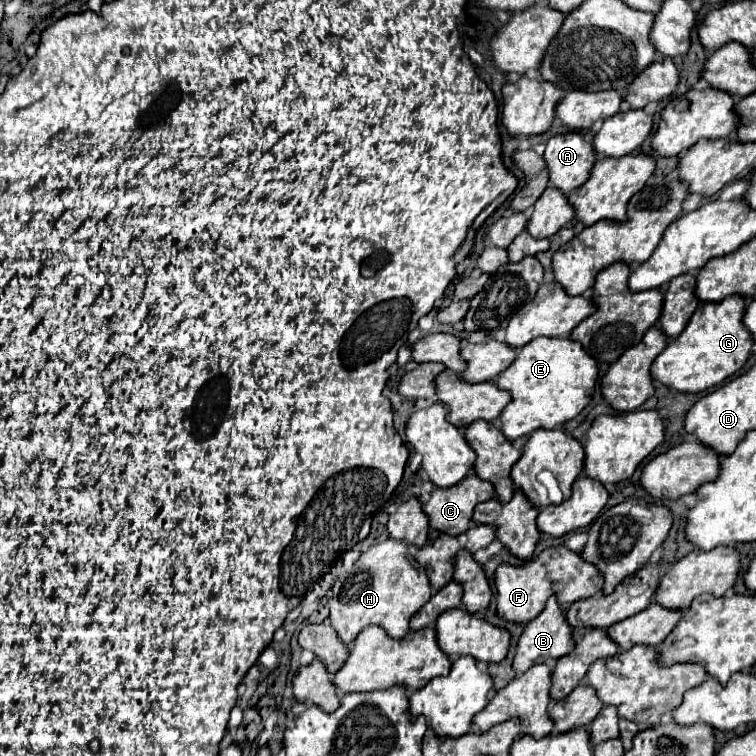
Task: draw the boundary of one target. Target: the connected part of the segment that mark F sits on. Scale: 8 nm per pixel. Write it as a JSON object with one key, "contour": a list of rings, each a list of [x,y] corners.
{"contour":[[[565,546],[547,548],[537,558],[521,564],[521,566],[501,564],[495,570],[497,614],[499,614],[499,618],[503,618],[507,622],[527,624],[543,610],[543,606],[551,594],[557,596],[559,606],[567,608],[569,604],[573,604],[581,598],[591,598],[591,596],[599,594],[601,586],[603,586],[603,576],[599,574],[599,570],[593,564],[585,562],[577,552],[571,552]]]}

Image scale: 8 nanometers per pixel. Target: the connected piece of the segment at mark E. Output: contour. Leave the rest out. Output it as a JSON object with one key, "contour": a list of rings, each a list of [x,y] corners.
{"contour":[[[535,338],[531,346],[517,350],[515,362],[497,376],[495,384],[511,394],[511,402],[499,414],[507,440],[529,436],[539,428],[559,428],[575,418],[589,402],[597,380],[597,362],[571,338]]]}

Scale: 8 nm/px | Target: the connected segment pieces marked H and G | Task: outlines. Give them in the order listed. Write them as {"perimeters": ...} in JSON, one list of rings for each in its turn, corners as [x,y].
{"perimeters":[[[[385,540],[373,544],[367,552],[359,556],[353,568],[339,576],[331,586],[333,596],[329,598],[329,620],[337,630],[339,640],[351,648],[353,640],[365,626],[381,626],[385,632],[399,640],[409,632],[409,618],[431,598],[431,586],[427,574],[415,568],[407,560],[409,546],[405,542]]],[[[739,296],[725,298],[725,302],[719,304],[699,304],[679,338],[671,340],[653,360],[653,380],[679,392],[703,392],[739,372],[745,366],[753,346],[751,334],[741,322],[743,310],[745,300]]]]}

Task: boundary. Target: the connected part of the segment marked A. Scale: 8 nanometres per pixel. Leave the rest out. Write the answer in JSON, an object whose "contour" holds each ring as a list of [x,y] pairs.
{"contour":[[[577,132],[553,136],[543,154],[549,170],[549,182],[563,194],[571,194],[583,182],[595,164],[595,152]]]}

